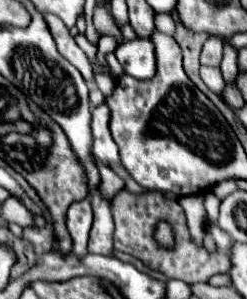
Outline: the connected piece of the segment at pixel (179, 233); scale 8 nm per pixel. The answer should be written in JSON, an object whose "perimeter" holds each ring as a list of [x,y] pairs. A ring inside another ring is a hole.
{"perimeter":[[[119,191],[113,197],[113,217],[115,217],[115,249],[125,251],[139,261],[143,261],[149,269],[165,273],[169,279],[179,279],[187,283],[205,283],[217,273],[227,273],[231,269],[231,259],[229,253],[225,251],[215,251],[209,253],[203,245],[195,245],[185,221],[185,211],[177,201],[165,199],[159,191],[149,191],[143,195],[133,195],[129,191]],[[159,221],[167,221],[175,229],[175,249],[173,251],[163,251],[157,247],[153,239],[153,229]]]}

